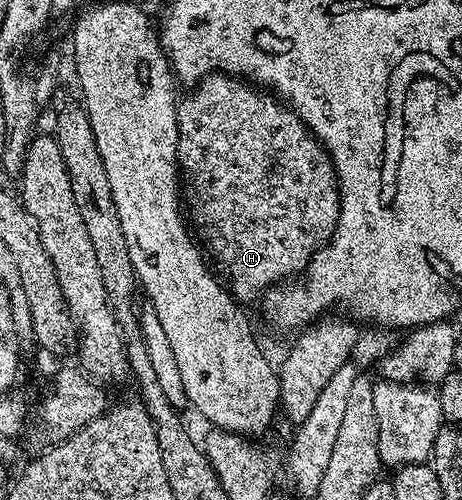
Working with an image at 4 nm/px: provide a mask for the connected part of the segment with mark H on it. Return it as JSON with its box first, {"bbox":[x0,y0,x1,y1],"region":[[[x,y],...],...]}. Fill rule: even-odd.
{"bbox":[176,74,341,302],"region":[[[232,74],[204,76],[186,92],[189,93],[182,100],[180,97],[176,101],[176,105],[177,129],[179,130],[177,162],[179,176],[183,181],[183,204],[187,209],[188,223],[191,225],[200,247],[207,253],[208,259],[216,265],[219,272],[219,267],[221,267],[222,273],[220,272],[220,275],[227,281],[227,287],[233,293],[234,300],[238,302],[246,302],[245,300],[260,301],[265,292],[273,285],[288,281],[290,278],[304,273],[310,258],[317,253],[318,248],[327,244],[329,239],[333,237],[341,209],[341,192],[337,189],[337,171],[333,168],[326,148],[316,140],[308,126],[295,115],[293,109],[288,104],[278,100],[276,95],[270,94],[268,91]]]}

